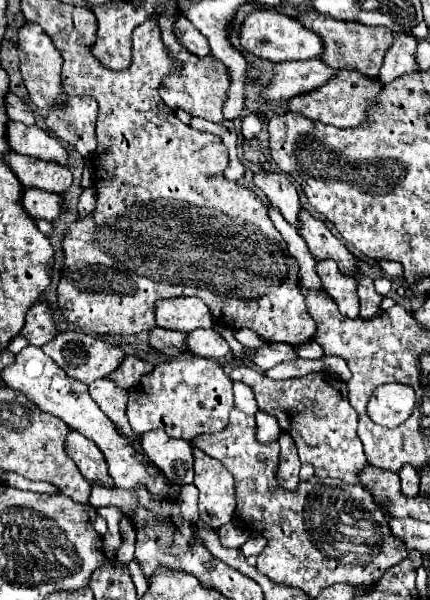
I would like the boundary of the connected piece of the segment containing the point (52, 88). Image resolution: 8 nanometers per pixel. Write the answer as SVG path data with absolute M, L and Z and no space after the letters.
M24 24L18 32L18 56L20 56L20 72L24 78L24 86L30 90L30 100L36 106L60 104L62 56L58 48L52 44L50 36L36 24Z

